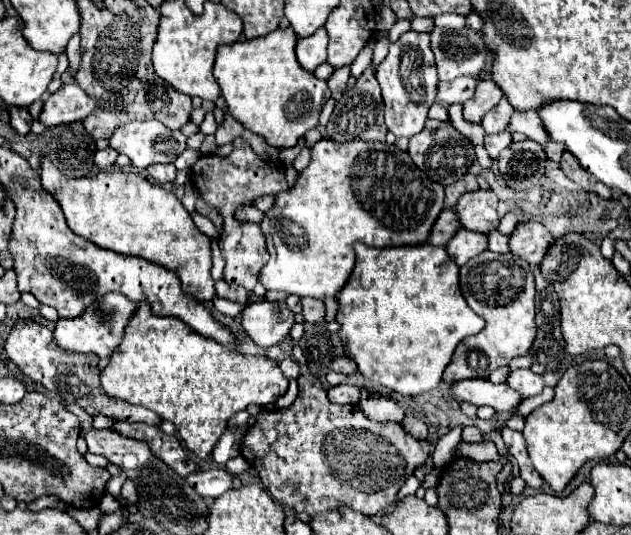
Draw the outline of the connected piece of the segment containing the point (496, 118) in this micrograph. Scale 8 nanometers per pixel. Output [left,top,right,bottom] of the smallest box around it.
[482,96,514,134]

